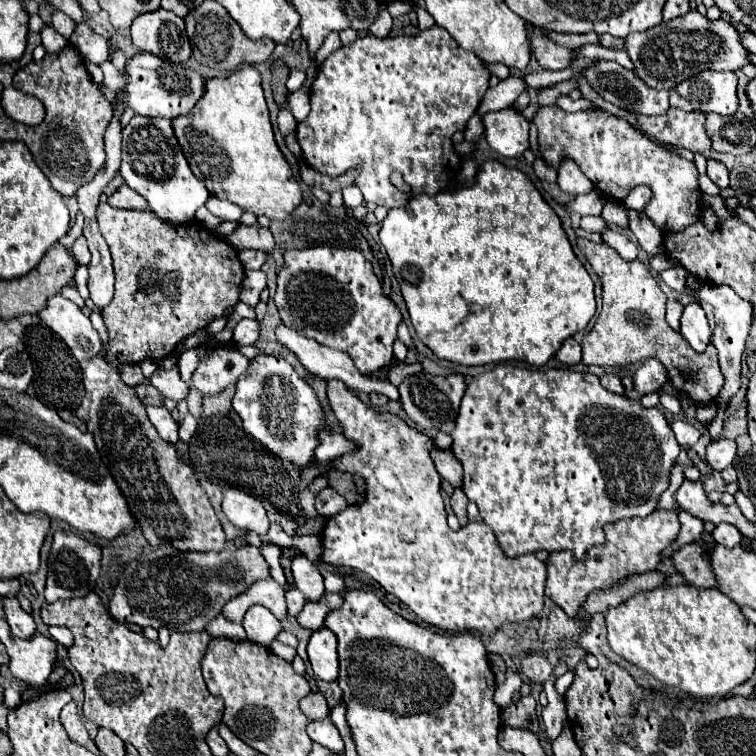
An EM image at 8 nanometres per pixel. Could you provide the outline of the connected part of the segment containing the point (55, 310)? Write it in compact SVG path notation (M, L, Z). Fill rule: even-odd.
M60 295L50 297L40 319L68 345L78 361L92 359L102 351L102 341L90 319L72 301Z

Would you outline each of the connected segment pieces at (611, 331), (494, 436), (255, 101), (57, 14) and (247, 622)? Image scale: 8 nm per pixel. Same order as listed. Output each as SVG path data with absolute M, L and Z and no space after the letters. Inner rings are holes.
M578 239L578 247L590 261L592 269L598 273L604 291L602 311L592 331L584 335L584 363L600 367L620 367L654 357L668 369L670 383L678 391L690 395L696 405L706 405L714 401L724 383L722 371L718 367L716 349L710 343L706 353L696 353L686 343L686 339L666 323L666 295L656 279L650 275L650 271L638 259L624 261L618 251L606 243Z
M498 365L492 371L486 371L478 377L474 377L466 385L466 393L460 403L460 411L456 417L456 427L452 431L452 453L458 457L458 461L464 467L464 493L470 501L478 505L480 517L484 519L486 525L492 527L498 545L502 545L502 551L506 557L518 557L526 553L536 553L536 551L572 551L574 559L582 561L586 559L586 553L590 547L600 545L606 541L604 535L604 525L616 523L620 519L630 519L630 517L646 517L650 515L658 501L660 495L668 489L670 485L670 469L680 453L680 445L674 437L674 431L670 429L666 417L662 415L660 409L646 409L642 407L640 401L634 401L624 395L616 395L606 391L600 385L600 379L592 373L578 373L570 369L522 369L522 367L512 367L512 365Z
M242 67L228 77L210 77L198 105L188 115L172 119L172 127L192 173L204 181L210 195L228 199L254 215L282 221L286 211L300 205L302 191L274 141L260 83L256 67Z
M54 11L54 15L52 15L52 27L54 27L62 37L68 39L68 37L74 33L76 23L74 23L66 13L62 13L62 11Z
M252 605L246 611L242 625L246 627L248 639L258 645L264 645L264 647L268 647L272 643L272 639L282 631L280 621L262 605Z

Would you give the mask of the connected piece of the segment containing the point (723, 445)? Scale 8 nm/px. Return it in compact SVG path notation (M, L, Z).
M716 439L706 447L706 461L714 471L722 471L732 465L736 457L736 443L730 439Z

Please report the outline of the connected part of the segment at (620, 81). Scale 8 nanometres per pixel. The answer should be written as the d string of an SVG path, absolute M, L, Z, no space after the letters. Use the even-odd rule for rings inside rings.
M598 61L594 67L586 69L584 79L592 85L592 89L596 93L602 95L604 101L628 111L628 113L640 113L640 115L664 115L670 109L668 103L668 91L656 91L650 89L642 79L638 79L632 71L624 69L622 65L614 63L614 61Z

